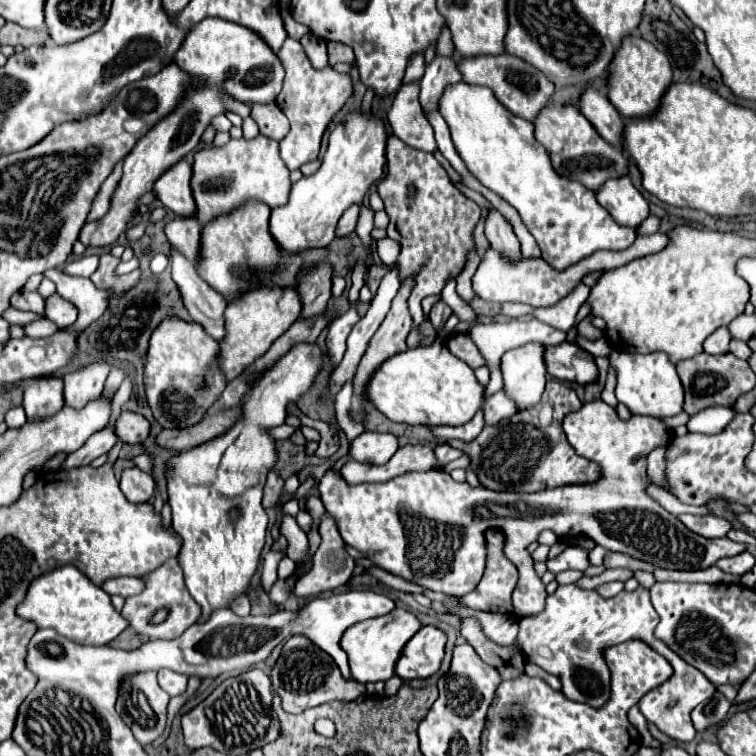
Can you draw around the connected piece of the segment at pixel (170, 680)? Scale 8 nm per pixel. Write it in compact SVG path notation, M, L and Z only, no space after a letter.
M159 670L159 686L169 694L169 696L179 696L187 690L187 676L185 674L177 674L173 670Z

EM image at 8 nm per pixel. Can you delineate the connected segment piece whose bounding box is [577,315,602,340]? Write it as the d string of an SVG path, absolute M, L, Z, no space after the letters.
M593 315L588 316L577 326L578 333L589 340L595 340L602 337L602 331L592 324L592 318Z

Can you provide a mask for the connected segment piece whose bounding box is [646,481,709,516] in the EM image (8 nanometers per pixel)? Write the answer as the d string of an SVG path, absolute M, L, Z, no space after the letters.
M649 481L649 486L647 487L646 492L653 499L657 500L657 502L659 502L659 504L661 504L661 506L663 506L667 511L676 516L684 513L704 516L709 513L709 510L705 506L693 506L680 502L670 492L655 486L655 484L653 484L651 481Z

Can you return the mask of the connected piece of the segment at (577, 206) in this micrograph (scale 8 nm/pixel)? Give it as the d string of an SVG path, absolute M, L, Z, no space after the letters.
M465 82L453 84L453 86L449 86L449 90L445 90L439 112L447 120L447 124L451 128L453 144L455 144L459 156L463 158L463 162L467 164L467 168L471 170L471 174L485 188L493 190L503 200L507 200L513 208L517 208L523 224L527 226L527 230L533 234L533 238L537 240L537 244L541 248L541 258L545 262L549 262L555 270L565 270L565 268L577 264L579 260L591 256L597 250L625 250L635 242L635 238L637 238L635 228L617 224L607 214L607 210L595 200L595 194L589 188L581 186L581 182L577 182L577 180L561 178L555 172L549 152L541 144L535 142L533 122L511 114L505 106L501 106L497 102L495 94L489 88L469 86Z

